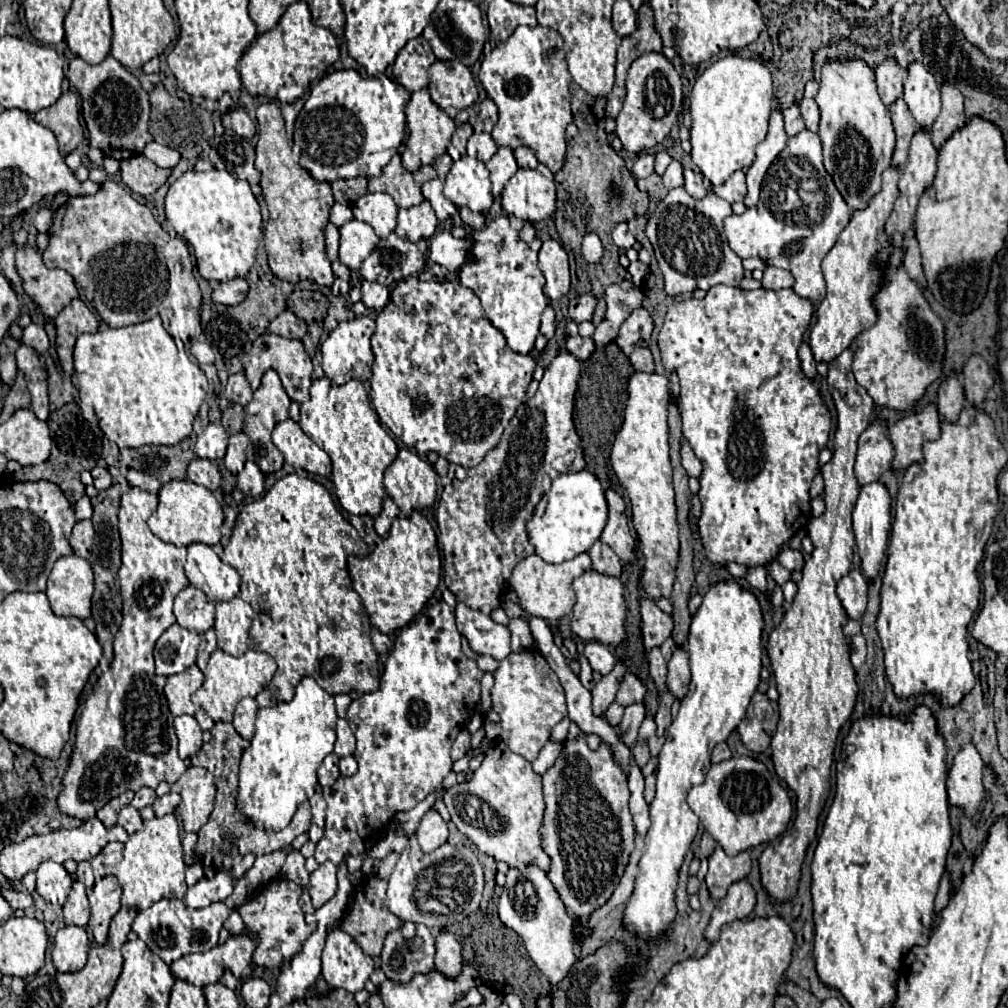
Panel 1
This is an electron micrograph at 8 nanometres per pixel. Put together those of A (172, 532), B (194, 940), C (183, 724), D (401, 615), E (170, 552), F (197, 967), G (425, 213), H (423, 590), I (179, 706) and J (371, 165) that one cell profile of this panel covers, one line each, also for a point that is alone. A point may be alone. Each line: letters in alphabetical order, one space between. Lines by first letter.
A
B
C
D H
E
F
G
I
J

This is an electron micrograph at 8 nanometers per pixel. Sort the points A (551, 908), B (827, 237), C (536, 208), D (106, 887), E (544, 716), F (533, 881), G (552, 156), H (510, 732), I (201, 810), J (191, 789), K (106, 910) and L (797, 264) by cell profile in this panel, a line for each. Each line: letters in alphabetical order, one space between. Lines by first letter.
A F
B L
C
D K
E H
G
I J

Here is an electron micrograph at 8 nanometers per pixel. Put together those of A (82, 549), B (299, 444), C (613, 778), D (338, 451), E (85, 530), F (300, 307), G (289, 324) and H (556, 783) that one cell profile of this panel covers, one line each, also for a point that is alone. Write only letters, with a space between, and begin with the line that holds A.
A E
B
C H
D
F
G

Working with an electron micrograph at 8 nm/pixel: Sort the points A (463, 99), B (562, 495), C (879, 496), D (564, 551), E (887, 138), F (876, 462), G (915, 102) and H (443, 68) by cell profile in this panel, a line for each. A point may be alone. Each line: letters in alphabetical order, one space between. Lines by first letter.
A H
B D
C
E
F
G

